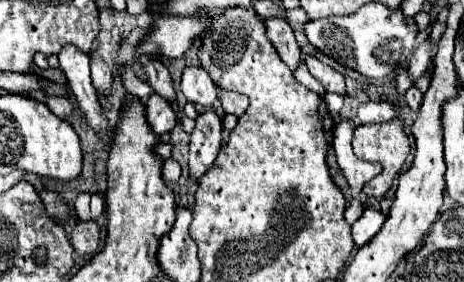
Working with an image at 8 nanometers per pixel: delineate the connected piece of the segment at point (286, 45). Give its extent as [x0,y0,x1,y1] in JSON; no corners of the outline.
[266,19,300,71]

